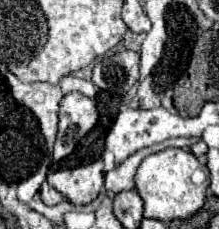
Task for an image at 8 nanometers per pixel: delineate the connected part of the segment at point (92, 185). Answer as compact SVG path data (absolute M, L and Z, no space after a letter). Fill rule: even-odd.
M98 158L78 168L50 172L48 182L56 190L60 190L72 204L90 204L104 188L104 164Z

